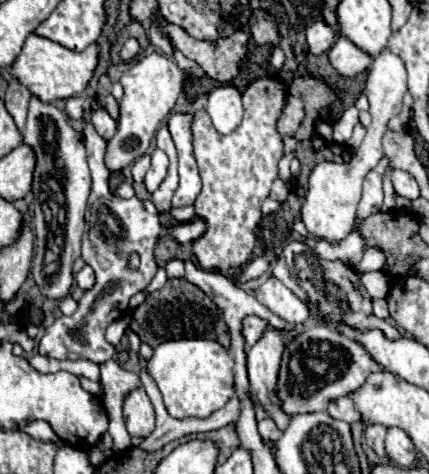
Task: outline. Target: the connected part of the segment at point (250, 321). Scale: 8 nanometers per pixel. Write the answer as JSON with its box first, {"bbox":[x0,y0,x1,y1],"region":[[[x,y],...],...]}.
{"bbox":[243,316,269,350],"region":[[[247,316],[247,320],[243,320],[243,336],[247,340],[247,350],[257,342],[261,340],[263,332],[267,330],[269,322],[267,320],[261,320],[257,316]]]}

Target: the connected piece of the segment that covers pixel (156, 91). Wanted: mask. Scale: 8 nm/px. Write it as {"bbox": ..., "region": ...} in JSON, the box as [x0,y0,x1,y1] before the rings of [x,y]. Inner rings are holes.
{"bbox":[105,52,185,172],"region":[[[153,52],[151,56],[145,56],[143,60],[135,62],[129,70],[125,70],[119,82],[125,94],[119,102],[117,132],[107,142],[107,150],[105,150],[105,166],[109,168],[109,172],[123,170],[131,162],[135,162],[135,158],[141,158],[149,150],[151,138],[155,136],[161,120],[175,106],[177,94],[181,94],[181,88],[185,84],[185,74],[173,60]]]}

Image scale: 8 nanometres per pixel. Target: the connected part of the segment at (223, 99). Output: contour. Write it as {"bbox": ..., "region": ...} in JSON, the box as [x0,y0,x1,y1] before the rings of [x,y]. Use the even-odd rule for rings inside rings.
{"bbox":[207,86,243,134],"region":[[[219,86],[209,94],[207,114],[213,120],[213,126],[221,134],[231,134],[243,118],[243,106],[241,106],[241,94],[235,86]]]}

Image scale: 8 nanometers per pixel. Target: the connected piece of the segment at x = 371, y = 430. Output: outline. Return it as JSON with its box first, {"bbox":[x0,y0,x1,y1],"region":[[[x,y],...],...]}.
{"bbox":[365,424,387,458],"region":[[[371,424],[365,428],[365,438],[373,438],[373,450],[377,452],[379,458],[385,458],[385,446],[383,446],[385,432],[387,432],[387,428],[379,426],[379,424]]]}

